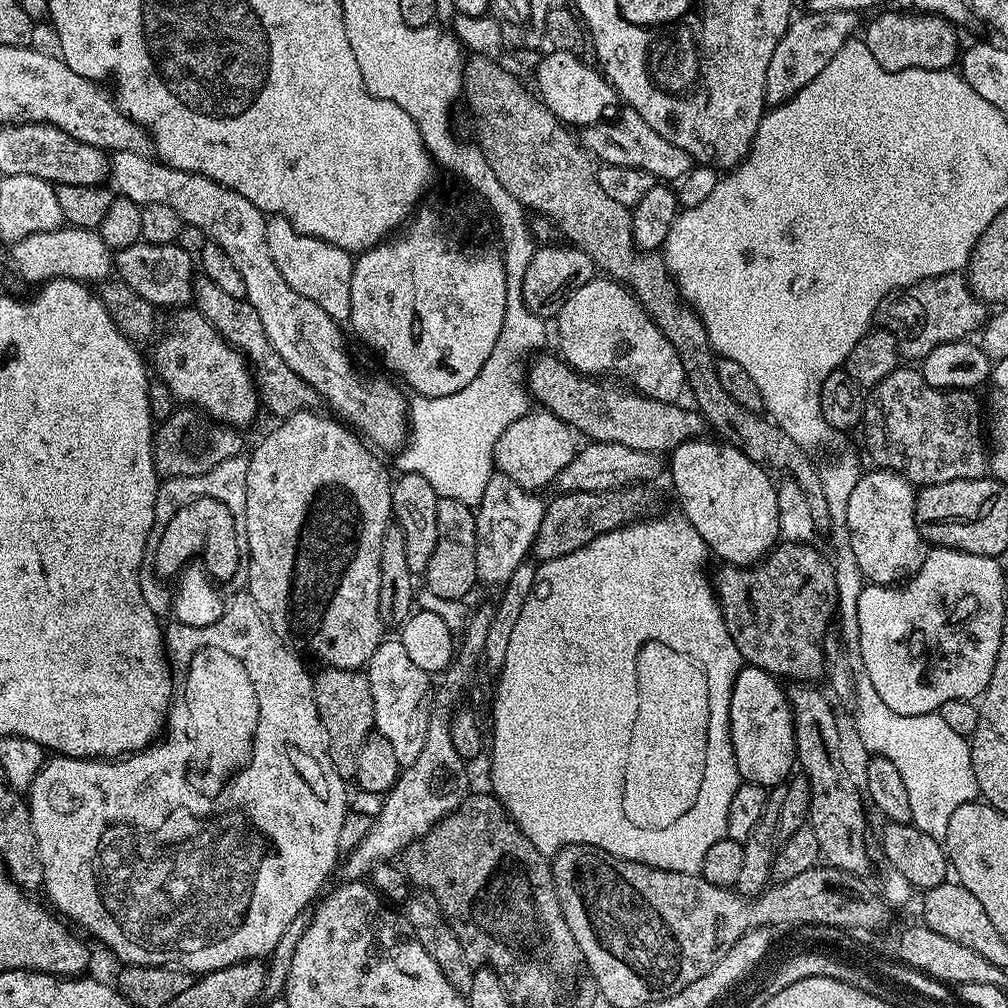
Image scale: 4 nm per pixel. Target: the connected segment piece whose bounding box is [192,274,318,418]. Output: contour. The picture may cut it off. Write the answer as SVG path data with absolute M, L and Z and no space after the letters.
M202 274L193 279L192 295L196 311L201 312L214 326L214 330L218 330L218 334L222 334L225 342L231 344L233 348L237 348L248 361L256 377L256 390L261 405L265 409L269 408L276 418L283 418L317 407L316 392L305 380L298 378L298 374L294 374L294 370L290 370L290 366L286 366L286 362L282 362L282 354L278 354L278 350L274 350L270 338L266 338L266 329L262 326L262 318L258 318L258 310L254 310L254 306L250 306L247 298L230 298L230 294L226 294L220 287L214 286L214 282L210 282L210 278L206 278Z

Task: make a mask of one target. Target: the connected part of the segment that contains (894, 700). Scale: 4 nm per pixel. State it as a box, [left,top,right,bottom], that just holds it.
[855,547,1006,716]

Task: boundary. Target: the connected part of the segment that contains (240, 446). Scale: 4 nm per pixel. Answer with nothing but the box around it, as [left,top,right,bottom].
[152,406,245,478]

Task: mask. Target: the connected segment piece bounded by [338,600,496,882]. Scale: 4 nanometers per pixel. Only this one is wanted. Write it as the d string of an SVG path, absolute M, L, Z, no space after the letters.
M493 601L482 603L474 612L469 615L467 623L461 633L462 640L457 643L453 659L448 667L441 675L442 682L435 687L433 691L433 704L430 716L430 724L427 726L426 743L422 746L422 751L415 762L407 765L396 780L394 787L389 791L382 801L381 811L371 821L369 832L355 849L349 851L343 857L342 863L339 865L339 875L344 875L343 879L348 882L360 882L371 873L372 869L377 867L381 862L388 860L396 855L401 855L409 845L415 840L419 840L429 830L439 822L443 817L448 816L454 809L459 806L462 801L467 799L470 789L468 789L468 768L467 763L458 754L458 750L454 747L453 738L450 736L450 726L452 725L452 717L454 715L454 704L463 696L464 692L469 688L478 668L478 664L482 662L483 652L485 650L487 631L494 620L494 610L496 605Z

